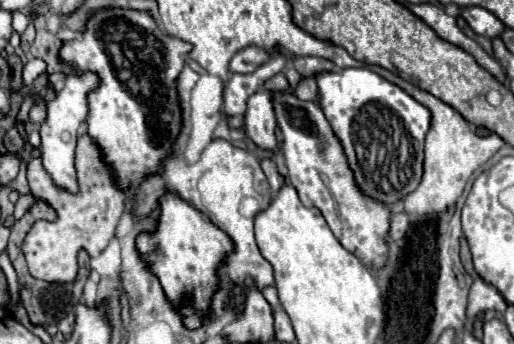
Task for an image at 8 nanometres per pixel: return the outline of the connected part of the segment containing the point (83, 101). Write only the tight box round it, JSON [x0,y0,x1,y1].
[41,72,99,192]

